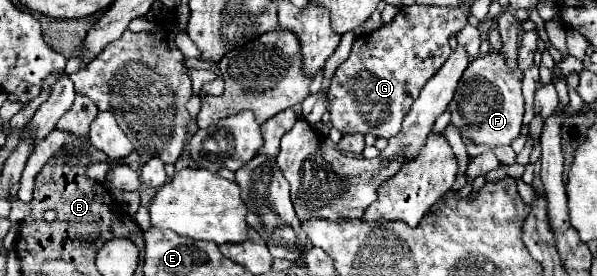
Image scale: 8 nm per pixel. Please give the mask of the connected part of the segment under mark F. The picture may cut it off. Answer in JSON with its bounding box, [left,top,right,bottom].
[449,53,523,149]

